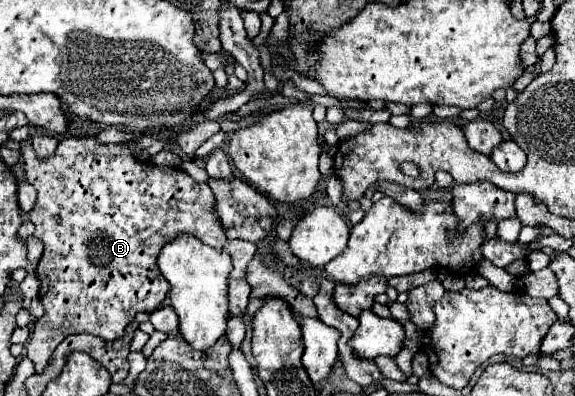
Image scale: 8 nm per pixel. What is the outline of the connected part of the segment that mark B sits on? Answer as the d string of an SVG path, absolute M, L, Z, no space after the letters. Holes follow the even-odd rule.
M67 137L55 149L55 155L39 159L29 141L21 141L21 155L27 169L27 181L37 189L37 205L29 213L35 225L33 237L43 243L43 255L35 269L41 291L39 299L45 315L37 321L27 345L27 357L41 373L55 347L73 333L89 333L101 339L117 339L139 311L155 311L167 291L169 281L157 269L161 247L177 233L191 233L199 241L223 249L227 237L213 215L215 197L207 183L197 183L181 167L159 167L151 161L139 161L127 145L101 145L95 137ZM55 215L59 221L55 223Z

